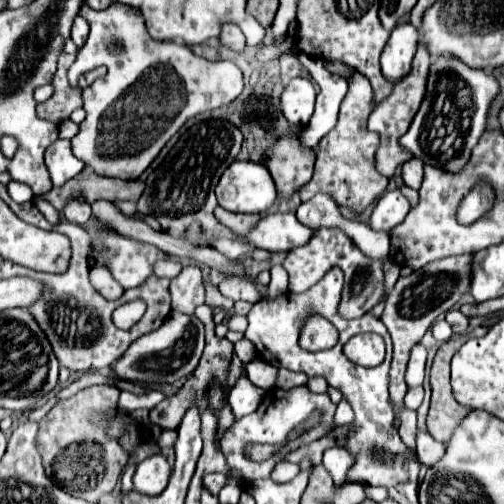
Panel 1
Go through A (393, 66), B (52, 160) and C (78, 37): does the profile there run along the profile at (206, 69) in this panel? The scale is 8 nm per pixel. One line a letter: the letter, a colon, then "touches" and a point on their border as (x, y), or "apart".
A: apart
B: touches (75, 155)
C: touches (89, 28)

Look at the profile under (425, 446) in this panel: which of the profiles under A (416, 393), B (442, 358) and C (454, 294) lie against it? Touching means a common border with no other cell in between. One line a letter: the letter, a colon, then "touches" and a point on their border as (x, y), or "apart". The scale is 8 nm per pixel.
A: apart
B: touches (434, 437)
C: touches (415, 438)

